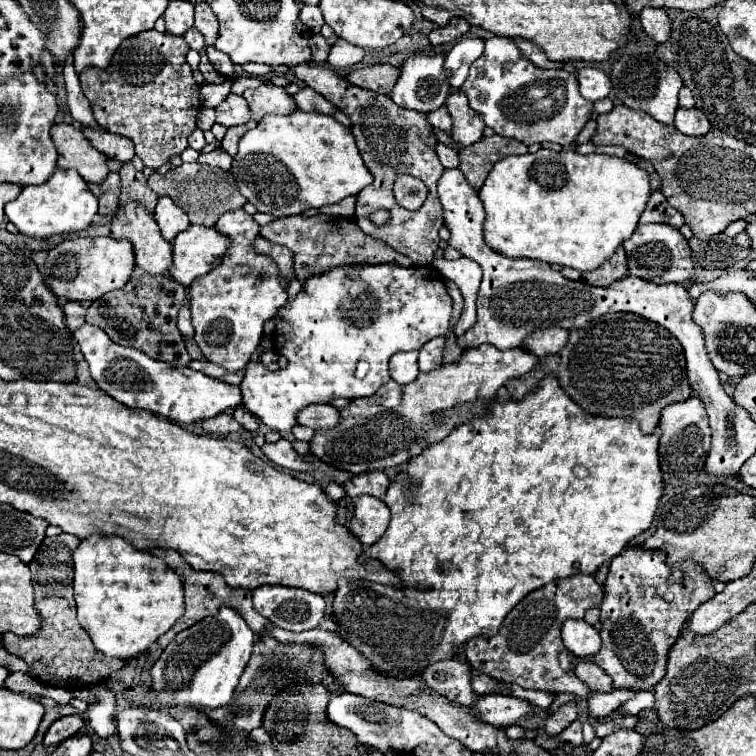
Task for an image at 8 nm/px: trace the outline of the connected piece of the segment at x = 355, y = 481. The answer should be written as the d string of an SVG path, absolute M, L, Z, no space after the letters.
M365 472L359 474L351 480L347 480L343 484L343 490L347 492L347 496L375 496L375 498L385 498L385 492L389 488L389 478L385 476L385 472Z

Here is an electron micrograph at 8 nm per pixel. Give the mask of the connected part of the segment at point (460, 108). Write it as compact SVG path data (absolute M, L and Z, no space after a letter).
M463 92L449 94L445 106L449 108L449 114L453 118L453 126L451 126L449 136L451 136L453 148L457 152L483 138L485 124L481 124L481 118L469 108Z

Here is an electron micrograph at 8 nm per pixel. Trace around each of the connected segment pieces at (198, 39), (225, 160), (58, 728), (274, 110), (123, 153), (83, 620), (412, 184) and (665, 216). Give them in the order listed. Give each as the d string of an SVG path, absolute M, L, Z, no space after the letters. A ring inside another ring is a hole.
M191 28L183 38L185 38L185 42L189 44L189 48L191 48L191 50L197 50L197 52L199 52L201 48L205 48L205 42L203 42L201 32L197 32L195 28Z
M217 148L209 154L201 154L199 156L199 164L207 164L207 166L215 166L215 168L221 168L221 170L229 170L231 168L231 156L223 150L223 148Z
M63 716L61 720L53 722L53 726L47 730L47 734L43 738L43 744L45 746L59 744L59 742L75 736L83 726L85 726L85 720L81 716Z
M263 84L255 90L245 90L245 100L249 102L251 120L259 122L265 114L291 114L297 110L293 96L285 88L273 84Z
M83 128L85 136L89 138L89 142L103 154L107 156L115 156L121 162L129 162L135 152L133 152L133 142L129 138L111 134L107 130L93 130L93 128Z
M95 534L81 540L73 552L73 570L79 624L105 656L139 656L185 612L181 578L165 560L133 548L121 536ZM147 562L151 562L151 568Z
M403 174L395 180L393 194L399 206L403 206L405 210L417 210L425 202L427 186L423 184L423 180Z
M661 190L653 192L641 218L639 224L649 224L649 222L661 222L661 224L669 224L673 228L681 228L683 226L683 216L669 206L669 202L665 200L665 196L661 194Z

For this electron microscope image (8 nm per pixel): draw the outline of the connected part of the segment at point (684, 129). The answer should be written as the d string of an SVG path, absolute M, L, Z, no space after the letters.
M677 108L673 126L687 136L703 136L711 128L707 116L697 108Z

